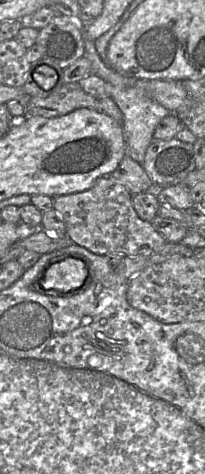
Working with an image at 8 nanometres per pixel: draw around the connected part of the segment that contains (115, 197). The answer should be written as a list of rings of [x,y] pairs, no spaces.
[[[111,176],[99,178],[89,190],[52,198],[54,210],[62,215],[66,224],[66,236],[74,244],[82,246],[92,253],[104,256],[107,253],[115,252],[124,254],[126,257],[135,257],[153,253],[168,242],[150,222],[144,221],[138,216],[133,207],[130,191],[124,185],[116,182]]]

